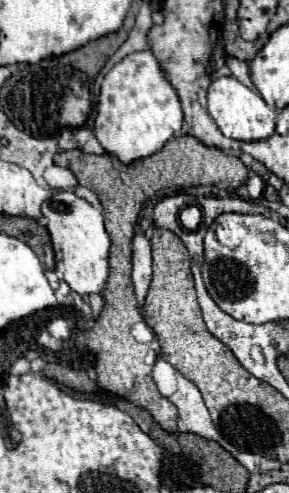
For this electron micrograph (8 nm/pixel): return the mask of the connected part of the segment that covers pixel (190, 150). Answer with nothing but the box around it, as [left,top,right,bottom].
[69,136,249,432]

